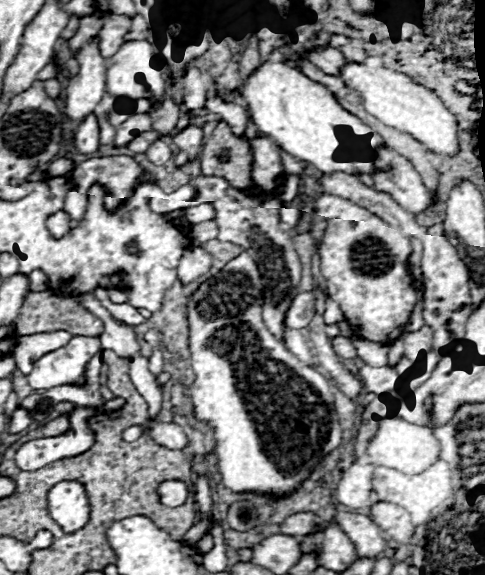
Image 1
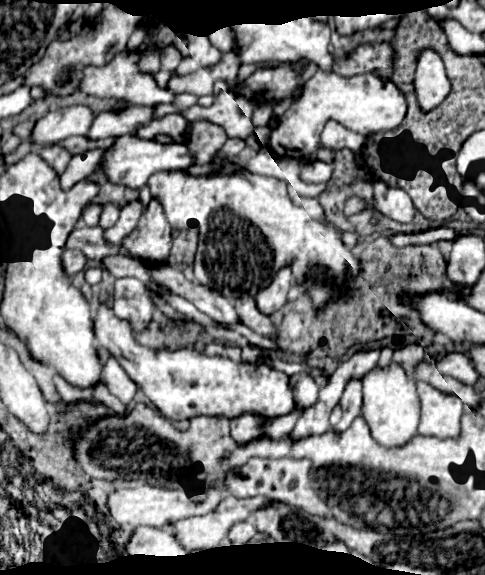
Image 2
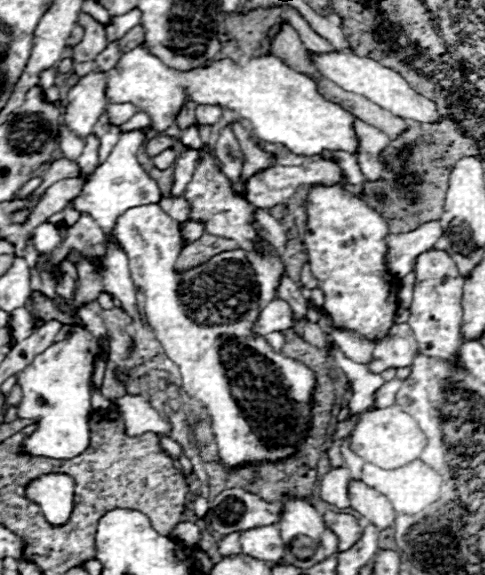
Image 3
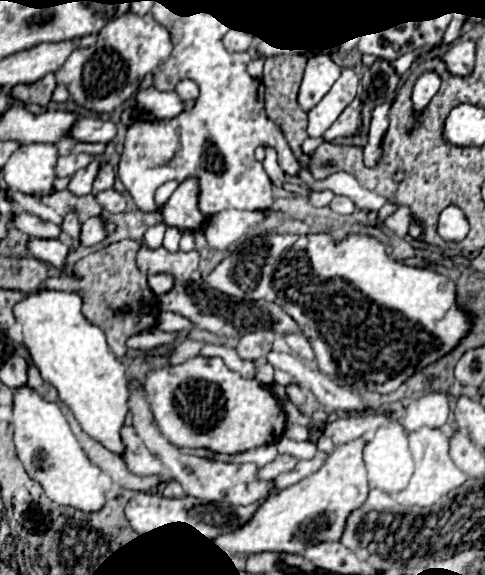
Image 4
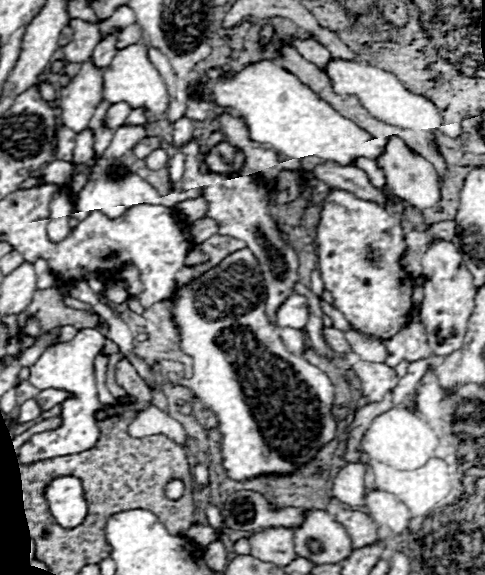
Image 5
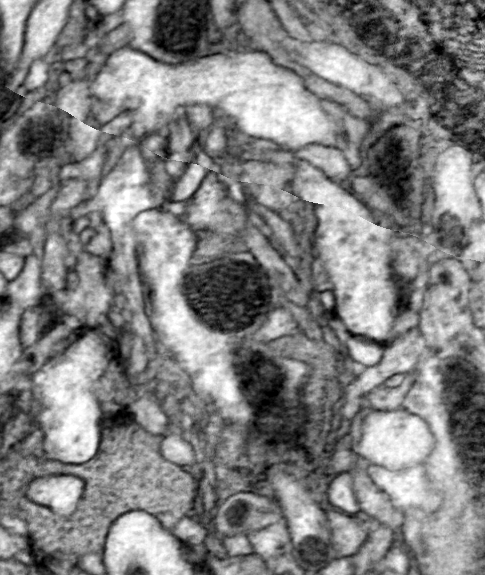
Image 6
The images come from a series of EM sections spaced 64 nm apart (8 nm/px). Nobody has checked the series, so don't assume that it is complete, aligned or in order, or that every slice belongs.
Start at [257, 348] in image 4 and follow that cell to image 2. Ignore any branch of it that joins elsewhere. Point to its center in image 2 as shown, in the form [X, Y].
[275, 297]

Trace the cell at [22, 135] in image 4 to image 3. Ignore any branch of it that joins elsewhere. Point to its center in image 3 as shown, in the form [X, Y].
[85, 104]

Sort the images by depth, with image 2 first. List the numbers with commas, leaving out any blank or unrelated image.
2, 6, 3, 5, 1, 4

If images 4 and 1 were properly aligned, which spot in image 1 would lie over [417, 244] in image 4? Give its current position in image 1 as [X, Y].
[193, 460]

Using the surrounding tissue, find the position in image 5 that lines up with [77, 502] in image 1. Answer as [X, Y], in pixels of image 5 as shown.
[78, 499]

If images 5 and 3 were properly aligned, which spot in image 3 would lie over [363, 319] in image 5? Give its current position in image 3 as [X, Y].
[353, 321]

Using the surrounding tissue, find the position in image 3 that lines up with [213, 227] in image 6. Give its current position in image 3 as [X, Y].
[203, 223]

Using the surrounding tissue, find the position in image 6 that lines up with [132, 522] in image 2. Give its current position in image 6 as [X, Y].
[465, 162]

